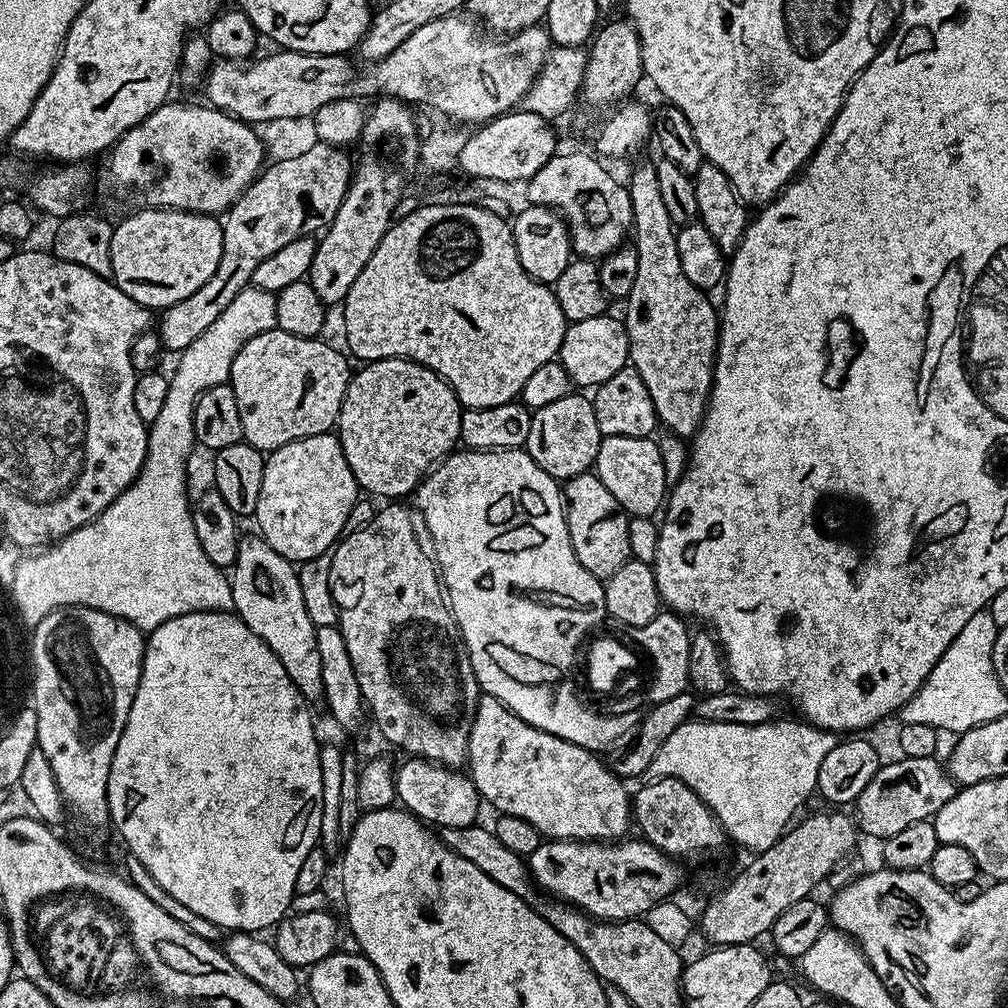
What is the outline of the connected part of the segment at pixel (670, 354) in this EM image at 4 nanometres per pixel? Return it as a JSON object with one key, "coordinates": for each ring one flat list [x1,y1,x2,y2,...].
{"coordinates":[[655,163,636,164,626,187,633,204,630,236,636,239,634,247,638,258,634,290,626,297,622,313,624,328,628,331,628,358,642,382,646,382,646,390,650,390,657,421,663,427,665,424,669,433,691,438,704,421,708,396,712,392,712,371,720,337,718,308,708,301,709,293,705,289,694,286,694,282,682,274,676,241,678,228,662,203]]}

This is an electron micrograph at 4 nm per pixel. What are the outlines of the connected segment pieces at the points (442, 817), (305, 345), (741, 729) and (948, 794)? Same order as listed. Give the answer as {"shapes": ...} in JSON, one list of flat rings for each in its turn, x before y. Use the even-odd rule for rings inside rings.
{"shapes":[[[405,759,405,764,395,769,396,799,417,819,441,828,457,828,477,823,482,805,480,792,474,786,471,775,463,771,433,764,431,760]],[[278,327,250,338,250,342,238,350,230,377,234,398,238,398,238,414,242,414,243,443,267,454,295,440,332,432,340,419,340,407,350,379,349,357,341,352,331,348,324,338,295,336]],[[695,718,689,719,688,723,678,726,678,730,674,730,674,734,670,734,670,738,666,738,666,742,662,742,662,747,659,748,658,754,654,754,654,762,650,762,647,775,662,780,674,778,675,780,682,781,686,786,690,786,690,790,694,790,694,794,698,794,698,798,702,798,702,802,706,802,709,810,716,815,718,822,724,827,725,837,731,843,733,840,734,843,741,844,744,848,749,848,749,853,752,854,759,854,770,850,770,846,774,846,774,842,778,842,789,825,793,823,792,815,811,796,814,796,816,783,818,782,818,770,822,766,823,760,826,759,826,754,830,754,830,750,834,750,834,746,838,742,837,733,827,732,825,728,815,728,813,724,801,722,799,719,796,719,797,721,778,720,758,725,740,725,731,724,730,722,706,722,705,720]],[[906,756,900,762,893,762,890,765,881,764,880,768,870,778,866,790,858,794,854,801,854,819,856,827,861,833,868,836,877,836,880,842,888,840,906,826,913,822,932,820,954,798,958,791,958,785,948,773,943,763,939,764,936,756,926,758,910,758]]]}

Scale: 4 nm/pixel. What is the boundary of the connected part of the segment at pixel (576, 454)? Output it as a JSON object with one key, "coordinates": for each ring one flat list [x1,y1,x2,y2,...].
{"coordinates":[[573,394,532,412,530,438,526,438,524,448,530,458,534,458,534,462,546,470,546,474,563,482,583,472,593,471,601,439,591,399,584,394]]}

